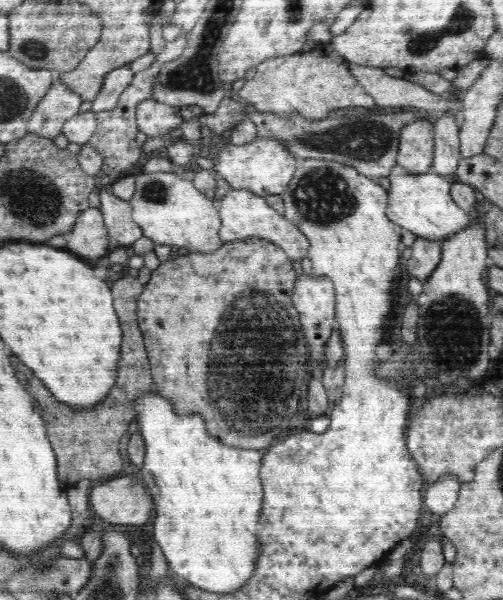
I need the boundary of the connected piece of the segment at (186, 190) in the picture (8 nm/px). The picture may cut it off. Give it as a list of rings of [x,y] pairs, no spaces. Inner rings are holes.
[[[138,172],[135,177],[135,192],[129,201],[133,207],[132,220],[141,227],[143,236],[150,238],[154,244],[169,244],[171,247],[189,248],[189,252],[193,250],[195,253],[211,253],[225,243],[219,238],[222,220],[217,203],[197,189],[189,173],[179,175],[179,173],[174,172]]]

